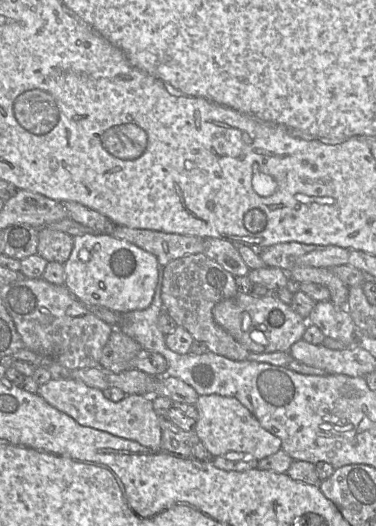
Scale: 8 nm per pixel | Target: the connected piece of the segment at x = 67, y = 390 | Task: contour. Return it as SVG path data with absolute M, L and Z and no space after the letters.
M52 378L39 386L37 394L82 426L129 439L148 448L161 448L161 417L154 411L152 396L130 394L118 402L113 402L108 400L101 390L89 387L81 380L73 378L61 380Z

